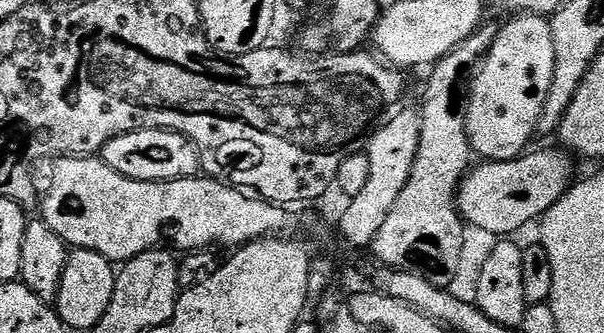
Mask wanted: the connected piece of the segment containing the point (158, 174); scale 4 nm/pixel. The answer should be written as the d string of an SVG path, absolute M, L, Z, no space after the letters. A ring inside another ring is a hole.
M139 129L135 133L125 133L122 137L111 139L101 148L100 158L119 175L127 175L136 181L178 181L184 177L195 177L199 173L197 151L181 133L172 133L170 129Z

